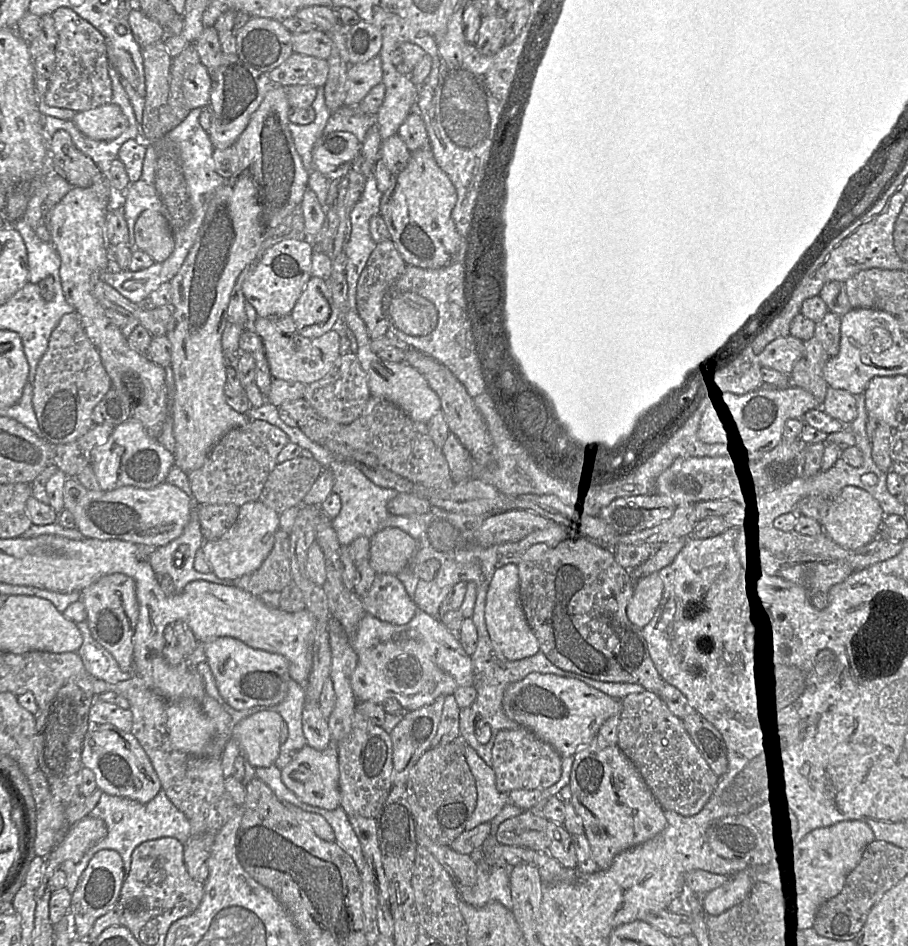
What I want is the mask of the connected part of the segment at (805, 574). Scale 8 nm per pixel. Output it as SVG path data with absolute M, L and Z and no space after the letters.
M809 562L779 567L779 575L805 588L810 602L820 610L828 606L830 589L853 572L841 562Z

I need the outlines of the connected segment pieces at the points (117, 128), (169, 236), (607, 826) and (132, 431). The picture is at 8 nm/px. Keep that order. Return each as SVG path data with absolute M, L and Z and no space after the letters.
M112 102L76 112L71 120L80 132L94 140L113 140L128 128L127 117Z
M143 211L134 225L135 248L161 263L173 252L175 236L165 217L157 211Z
M596 737L573 757L569 784L571 803L582 818L593 858L599 869L605 870L619 853L660 834L667 826L665 810L618 745L601 745Z
M132 417L115 426L107 441L95 446L91 452L91 467L103 491L122 486L153 488L166 480L173 465L173 453L151 437L142 423Z

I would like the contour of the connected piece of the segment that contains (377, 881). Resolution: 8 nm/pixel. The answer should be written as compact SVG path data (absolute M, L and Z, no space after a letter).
M359 815L348 816L348 818L359 839L365 862L371 871L378 902L389 905L389 885L382 866L376 820Z

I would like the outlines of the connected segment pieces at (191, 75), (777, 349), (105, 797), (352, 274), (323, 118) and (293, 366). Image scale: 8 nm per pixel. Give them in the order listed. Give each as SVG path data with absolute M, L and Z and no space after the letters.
M201 63L195 64L188 71L184 80L184 97L190 110L204 108L210 104L212 77Z
M789 334L770 342L759 354L762 367L790 375L804 351L804 341Z
M160 789L157 795L145 804L103 792L98 804L88 816L102 819L106 823L108 833L106 837L91 846L79 862L75 863L71 860L67 860L59 867L66 874L65 888L71 894L74 892L90 859L99 850L112 849L117 851L123 860L124 871L127 874L131 867L132 853L141 843L161 837L174 837L184 844L190 834L189 820L185 814L169 800L163 789Z
M373 173L368 178L365 189L351 212L351 236L345 251L345 275L348 284L347 307L350 309L356 309L357 282L377 244L371 237L370 219L380 214L382 195Z
M318 87L317 95L311 107L315 111L313 122L304 125L291 122L289 124L296 150L302 159L304 167L309 172L313 170L313 148L317 140L322 136L327 121L332 114L325 103L323 87Z
M257 317L252 328L262 340L271 376L275 379L311 384L325 377L340 356L341 332L334 328L320 337L307 338L297 332L280 332L269 317Z

